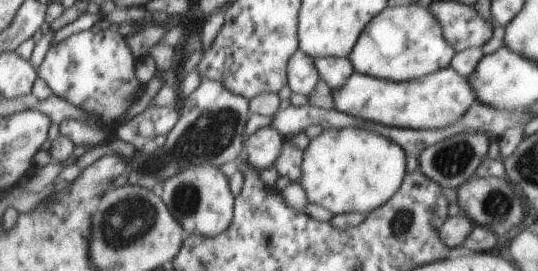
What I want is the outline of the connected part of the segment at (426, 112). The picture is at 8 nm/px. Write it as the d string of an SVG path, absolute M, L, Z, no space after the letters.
M450 66L404 82L387 81L353 72L340 89L331 93L335 109L342 114L410 130L434 130L453 125L477 103L477 93L469 79Z

